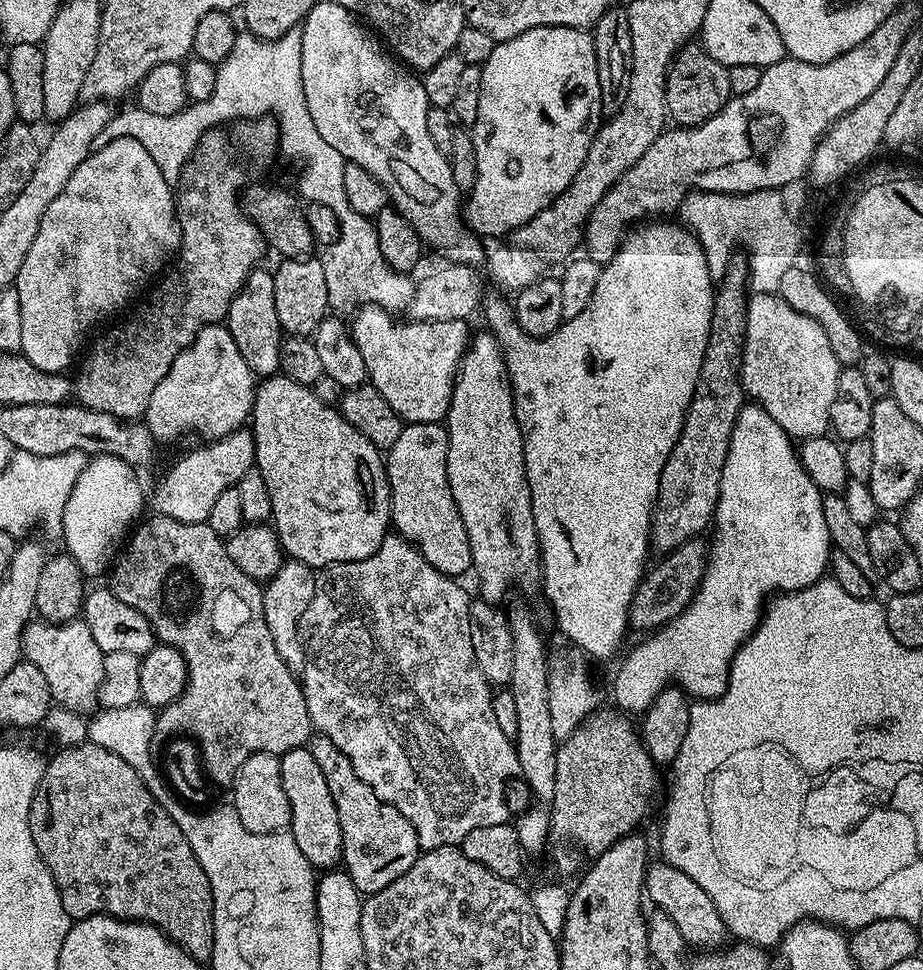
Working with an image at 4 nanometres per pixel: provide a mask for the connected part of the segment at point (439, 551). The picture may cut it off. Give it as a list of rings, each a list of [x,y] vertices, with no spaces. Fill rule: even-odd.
[[[443,423],[405,424],[402,434],[398,434],[398,442],[394,442],[394,446],[386,452],[392,503],[391,527],[420,552],[422,558],[426,558],[426,562],[434,566],[434,570],[453,578],[460,578],[463,577],[463,572],[466,574],[472,572],[472,551],[470,538],[466,538],[462,514],[458,514],[458,506],[454,506],[454,494],[450,494],[450,482],[446,478],[447,453],[448,429]]]

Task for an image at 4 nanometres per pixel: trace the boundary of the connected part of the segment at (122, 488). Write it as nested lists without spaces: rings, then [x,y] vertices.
[[[93,456],[82,470],[82,474],[78,474],[74,490],[70,490],[70,502],[66,502],[66,510],[62,514],[62,544],[68,547],[65,548],[67,555],[72,556],[74,562],[78,562],[85,577],[100,576],[103,572],[105,575],[109,571],[110,561],[125,543],[130,529],[141,519],[140,511],[146,508],[146,492],[144,496],[144,488],[140,485],[136,472],[137,469],[133,465],[117,456]]]

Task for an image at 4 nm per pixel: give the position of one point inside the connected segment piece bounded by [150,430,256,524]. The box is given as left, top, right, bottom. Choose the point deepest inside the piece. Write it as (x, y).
(187, 493)

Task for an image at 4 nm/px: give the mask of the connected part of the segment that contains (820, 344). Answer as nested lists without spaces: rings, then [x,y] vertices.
[[[757,292],[748,301],[746,314],[746,338],[744,339],[744,357],[740,367],[740,381],[744,395],[753,404],[759,404],[786,434],[797,441],[809,440],[815,436],[825,435],[830,428],[830,406],[834,394],[838,391],[838,374],[841,370],[834,350],[830,350],[830,341],[822,331],[822,326],[806,314],[798,314],[776,292]]]

